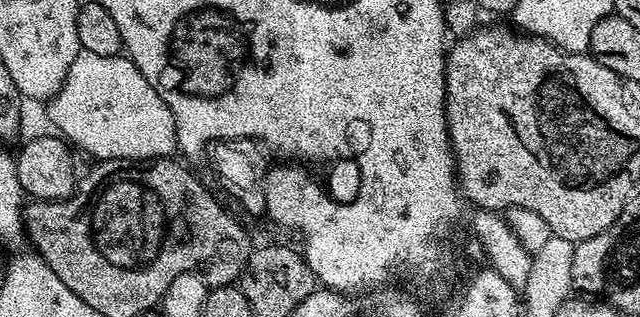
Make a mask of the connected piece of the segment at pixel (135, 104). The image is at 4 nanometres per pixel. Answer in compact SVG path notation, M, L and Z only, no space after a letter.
M79 50L76 60L72 60L72 68L68 68L64 84L45 106L46 114L55 126L53 129L71 147L78 149L79 146L84 153L91 154L94 160L169 158L178 150L178 129L168 104L164 104L162 95L156 92L156 88L152 88L152 84L148 84L140 68L136 68L136 64L126 56L96 56L96 52Z

